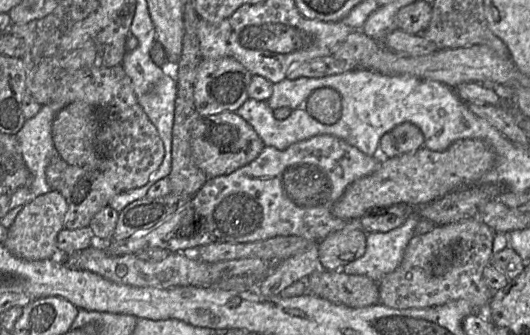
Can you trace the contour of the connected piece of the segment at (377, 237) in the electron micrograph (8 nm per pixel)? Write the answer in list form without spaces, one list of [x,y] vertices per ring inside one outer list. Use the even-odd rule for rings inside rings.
[[[415,210],[404,224],[396,229],[385,233],[368,233],[365,254],[344,266],[341,271],[350,275],[365,275],[379,282],[400,265],[420,219]]]

